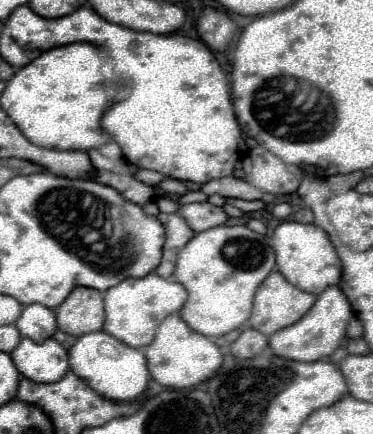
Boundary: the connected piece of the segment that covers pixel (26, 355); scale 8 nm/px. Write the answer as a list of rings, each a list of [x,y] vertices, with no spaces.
[[[24,337],[10,357],[16,363],[16,369],[34,383],[56,383],[68,371],[68,353],[54,339],[34,343]]]

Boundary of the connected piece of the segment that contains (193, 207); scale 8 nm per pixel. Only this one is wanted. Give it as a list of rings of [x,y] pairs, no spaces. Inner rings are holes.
[[[190,203],[190,205],[182,205],[176,211],[180,217],[184,217],[188,221],[188,225],[200,233],[218,225],[224,225],[228,221],[228,215],[224,213],[222,207],[216,207],[212,203]]]

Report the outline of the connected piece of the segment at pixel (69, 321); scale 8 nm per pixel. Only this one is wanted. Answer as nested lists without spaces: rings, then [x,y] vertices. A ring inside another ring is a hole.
[[[76,287],[68,299],[56,307],[56,319],[58,329],[74,337],[100,331],[104,325],[102,293],[88,287]]]

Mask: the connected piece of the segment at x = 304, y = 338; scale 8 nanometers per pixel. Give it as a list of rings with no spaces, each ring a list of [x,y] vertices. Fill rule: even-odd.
[[[338,285],[328,287],[328,291],[324,291],[316,299],[312,309],[304,315],[304,319],[300,319],[292,327],[276,331],[270,337],[270,349],[274,355],[290,359],[290,361],[304,361],[304,363],[320,361],[320,359],[332,355],[336,351],[336,347],[342,343],[342,339],[346,335],[346,325],[350,319],[352,319],[352,309],[350,309],[348,299],[340,291],[340,287]]]

